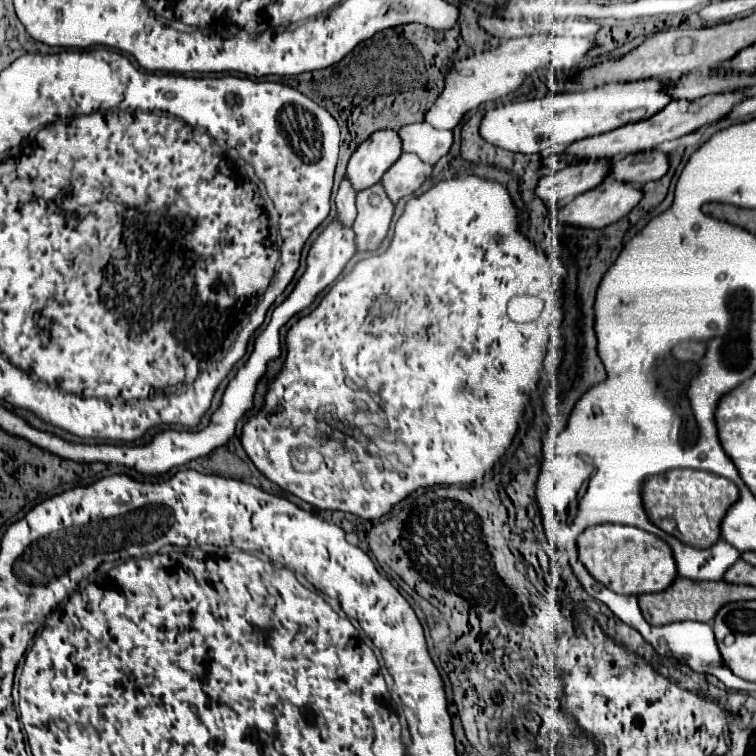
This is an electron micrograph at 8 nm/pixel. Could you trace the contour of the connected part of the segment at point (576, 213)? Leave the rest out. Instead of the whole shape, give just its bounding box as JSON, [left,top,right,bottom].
[551,176,643,228]

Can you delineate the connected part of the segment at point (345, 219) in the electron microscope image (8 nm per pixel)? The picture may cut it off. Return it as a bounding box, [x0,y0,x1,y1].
[337,176,357,224]

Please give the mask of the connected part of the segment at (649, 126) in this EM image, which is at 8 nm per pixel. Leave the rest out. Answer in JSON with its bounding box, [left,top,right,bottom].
[565,90,747,160]

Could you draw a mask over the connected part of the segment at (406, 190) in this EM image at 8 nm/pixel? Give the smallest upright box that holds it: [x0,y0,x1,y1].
[383,152,433,202]

